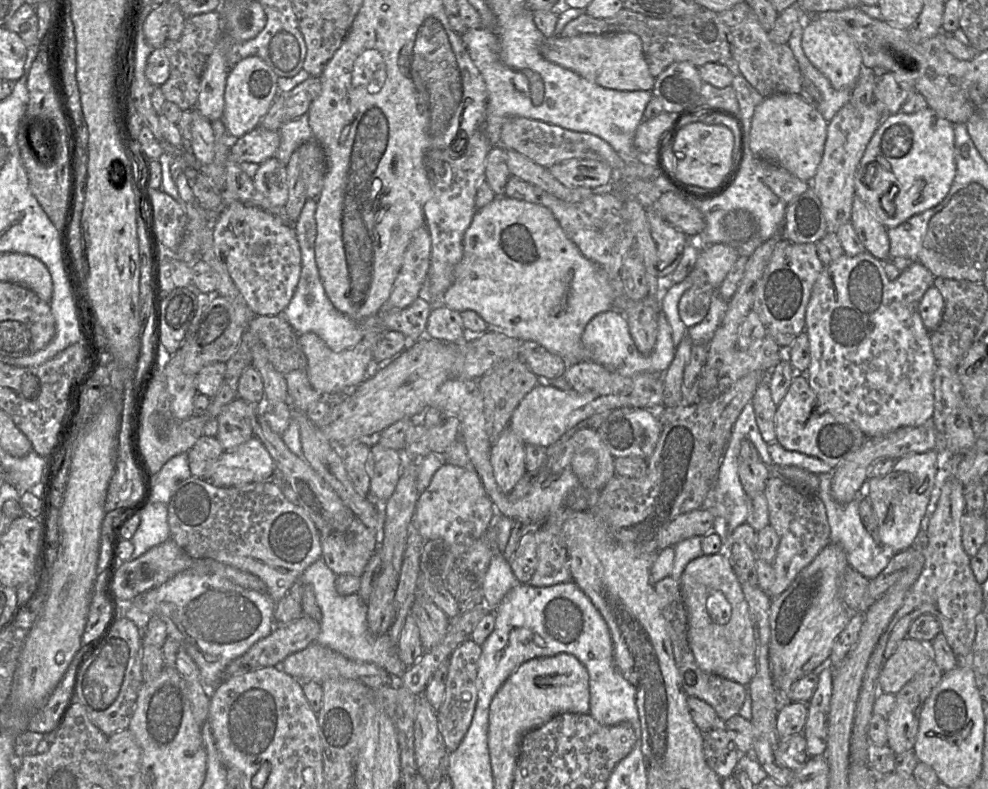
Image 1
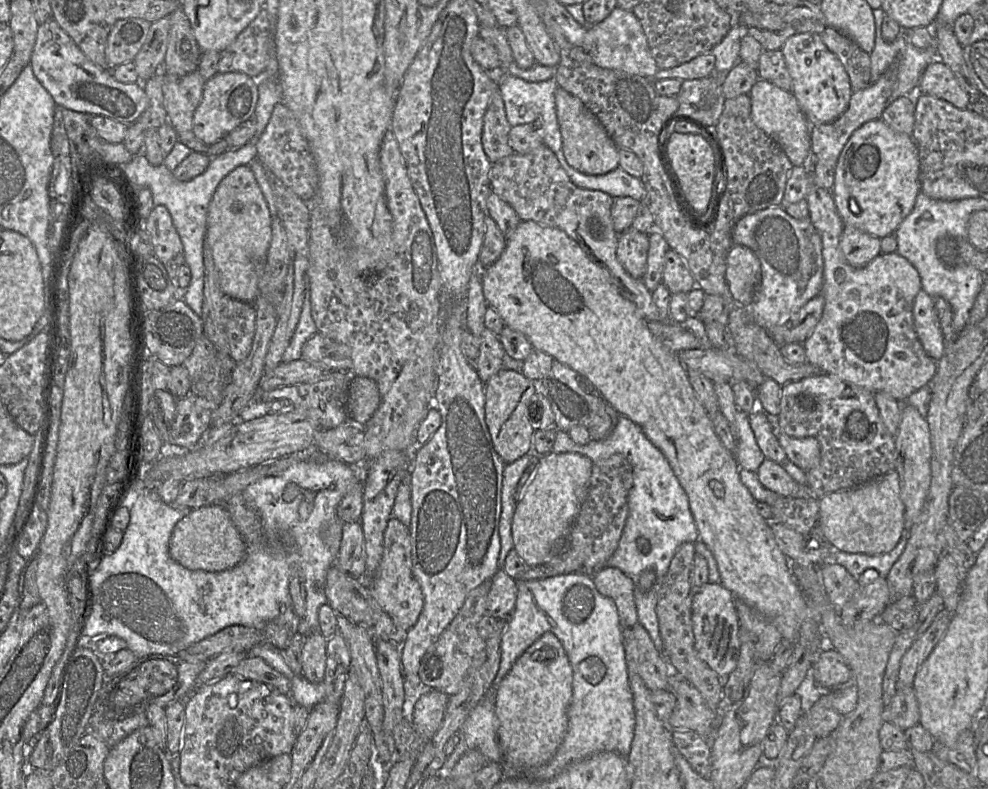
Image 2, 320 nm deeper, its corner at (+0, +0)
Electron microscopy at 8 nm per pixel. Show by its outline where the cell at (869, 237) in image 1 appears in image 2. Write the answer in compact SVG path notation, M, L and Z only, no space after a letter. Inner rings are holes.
M844 226L840 250L845 261L855 268L869 264L881 253L881 239L857 227Z

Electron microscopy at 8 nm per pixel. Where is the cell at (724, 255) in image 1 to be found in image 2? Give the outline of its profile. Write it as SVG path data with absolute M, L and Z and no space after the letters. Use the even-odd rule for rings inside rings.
M669 249L665 254L662 283L671 294L688 293L695 287L695 280L685 261L672 249Z

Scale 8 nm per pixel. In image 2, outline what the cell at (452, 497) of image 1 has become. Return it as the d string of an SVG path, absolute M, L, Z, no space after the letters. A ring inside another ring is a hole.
M391 516L384 531L383 548L378 572L368 589L377 605L392 618L395 625L408 630L417 622L424 606L422 589L412 567L409 526Z

